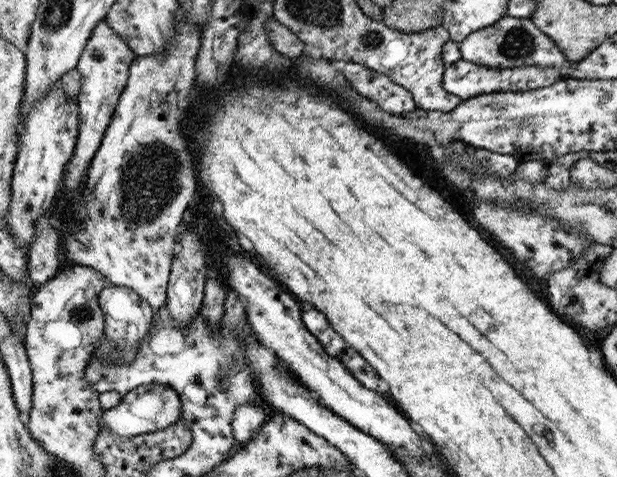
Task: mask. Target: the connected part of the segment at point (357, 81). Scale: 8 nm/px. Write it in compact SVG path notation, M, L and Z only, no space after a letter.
M349 62L342 70L343 78L361 96L370 98L373 106L390 115L403 115L417 109L412 94L395 84L386 74Z

